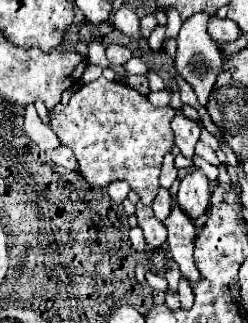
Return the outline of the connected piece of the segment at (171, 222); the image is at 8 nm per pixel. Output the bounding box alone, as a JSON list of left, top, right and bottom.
[164,200,200,284]

